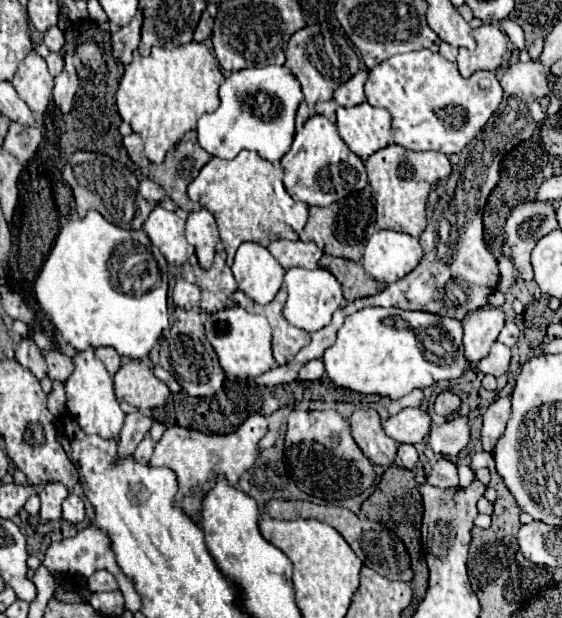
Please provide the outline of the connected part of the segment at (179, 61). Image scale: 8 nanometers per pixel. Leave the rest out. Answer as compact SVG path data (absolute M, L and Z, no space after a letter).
M190 42L172 50L154 46L146 58L142 58L136 50L134 60L126 66L120 80L116 106L122 120L128 122L142 138L144 152L150 162L160 164L164 162L166 152L172 150L188 130L196 128L196 120L202 114L218 108L216 92L222 82L224 76L216 64L216 58L200 42Z

